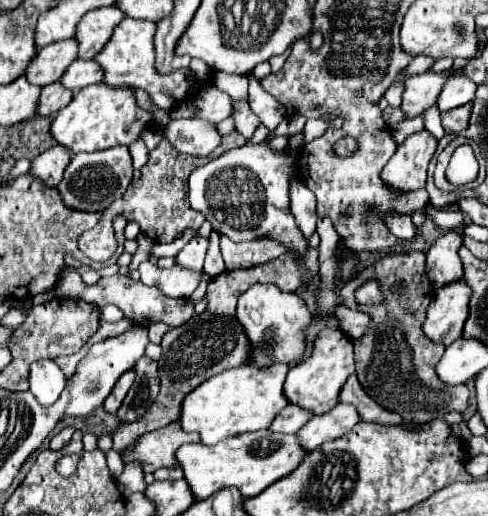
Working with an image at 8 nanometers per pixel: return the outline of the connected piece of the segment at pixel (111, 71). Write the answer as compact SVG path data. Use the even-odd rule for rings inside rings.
M124 18L112 32L106 46L100 50L100 54L96 54L94 60L104 70L104 80L102 80L104 84L108 84L112 88L120 88L120 86L142 88L152 96L156 106L170 110L172 106L176 106L182 100L196 98L196 94L202 86L196 82L192 70L176 70L166 76L156 72L156 68L154 68L154 32L156 32L154 22L140 22L136 18Z

